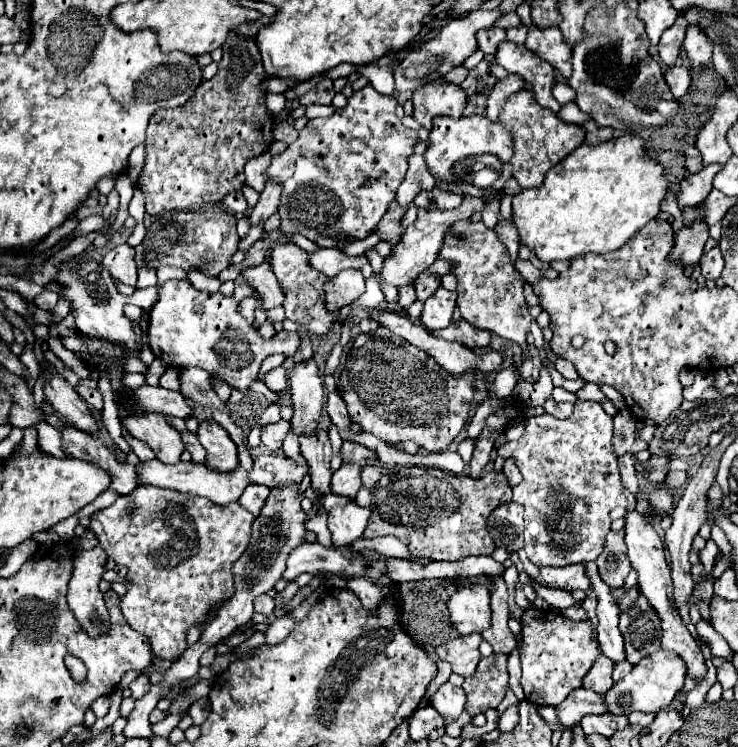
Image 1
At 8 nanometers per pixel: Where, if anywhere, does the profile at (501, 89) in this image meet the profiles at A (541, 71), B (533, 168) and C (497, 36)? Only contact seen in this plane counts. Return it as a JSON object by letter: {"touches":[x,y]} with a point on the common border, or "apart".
{"A":{"touches":[519,77]},"B":{"touches":[506,101]},"C":"apart"}

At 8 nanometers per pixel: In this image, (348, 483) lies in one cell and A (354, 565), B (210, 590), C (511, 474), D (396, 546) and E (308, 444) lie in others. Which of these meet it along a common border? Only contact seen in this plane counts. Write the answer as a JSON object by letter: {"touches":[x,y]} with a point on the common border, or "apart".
{"A":"apart","B":"apart","C":"apart","D":"apart","E":{"touches":[330,483]}}

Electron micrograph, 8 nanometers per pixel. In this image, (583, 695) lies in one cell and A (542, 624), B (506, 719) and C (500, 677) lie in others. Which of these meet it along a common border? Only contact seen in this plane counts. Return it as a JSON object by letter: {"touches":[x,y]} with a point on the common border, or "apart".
{"A":{"touches":[568,695]},"B":"apart","C":"apart"}

